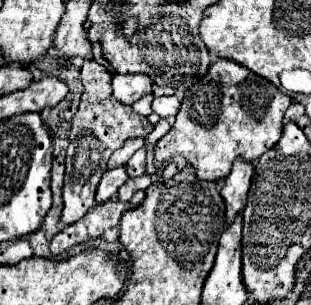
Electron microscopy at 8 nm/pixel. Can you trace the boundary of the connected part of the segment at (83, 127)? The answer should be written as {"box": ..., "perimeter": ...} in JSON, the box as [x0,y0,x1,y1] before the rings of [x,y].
{"box":[61,62,153,226],"perimeter":[[[83,62],[81,68],[83,80],[83,96],[79,104],[79,112],[73,118],[73,128],[69,134],[69,148],[67,148],[67,170],[65,170],[65,192],[63,192],[63,214],[61,224],[69,226],[75,224],[79,218],[87,214],[95,206],[95,190],[97,184],[107,168],[109,156],[121,148],[129,138],[147,136],[153,130],[153,124],[137,114],[131,106],[121,104],[113,98],[111,92],[111,74],[97,62]]]}

